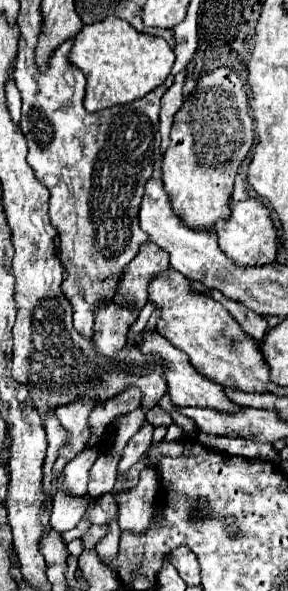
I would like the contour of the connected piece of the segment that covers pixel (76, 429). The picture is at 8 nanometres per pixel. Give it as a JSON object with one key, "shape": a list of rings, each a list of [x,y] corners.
{"shape":[[[92,401],[88,405],[90,407],[84,407],[84,409],[80,407],[80,403],[56,409],[56,417],[60,419],[60,425],[68,431],[68,447],[64,447],[64,451],[60,451],[60,459],[56,459],[54,483],[58,479],[58,473],[62,473],[64,465],[86,447],[86,439],[90,435],[90,431],[88,431],[88,415],[96,407],[96,403]]]}

